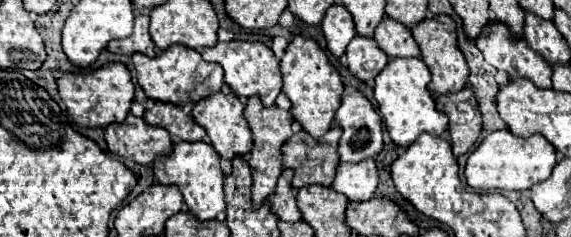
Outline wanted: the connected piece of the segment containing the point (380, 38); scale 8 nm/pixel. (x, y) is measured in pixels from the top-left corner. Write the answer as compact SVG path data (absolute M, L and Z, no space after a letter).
M384 16L382 22L378 24L374 32L374 40L390 58L420 56L420 48L412 38L410 28L406 28L404 24L398 24L396 20L388 20L388 16Z

